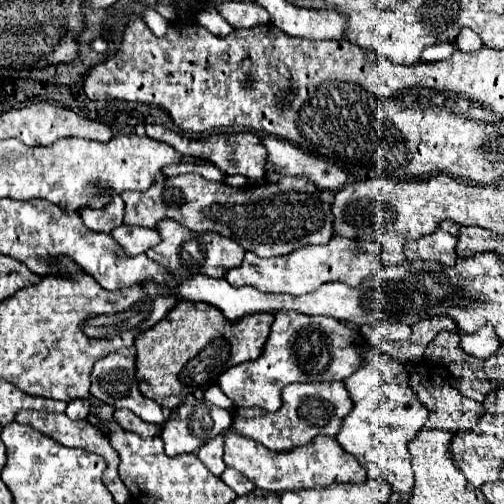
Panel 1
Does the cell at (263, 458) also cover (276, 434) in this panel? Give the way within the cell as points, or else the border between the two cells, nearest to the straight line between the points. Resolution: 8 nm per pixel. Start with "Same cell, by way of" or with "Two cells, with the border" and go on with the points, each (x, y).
Two cells, with the border (234, 429), (238, 433), (258, 441), (258, 443), (271, 449), (273, 452), (290, 452), (290, 449), (301, 448), (302, 445), (311, 444), (316, 437)

